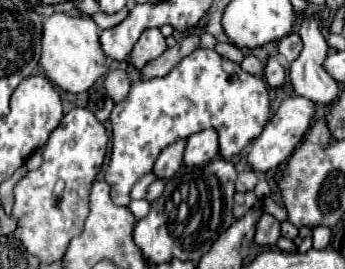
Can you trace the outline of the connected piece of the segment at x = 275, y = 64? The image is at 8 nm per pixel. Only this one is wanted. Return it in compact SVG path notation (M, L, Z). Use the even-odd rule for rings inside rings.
M274 56L268 58L268 62L264 66L264 78L272 88L278 88L284 82L286 70L284 70L284 66L282 66L282 62L278 58L274 58Z

